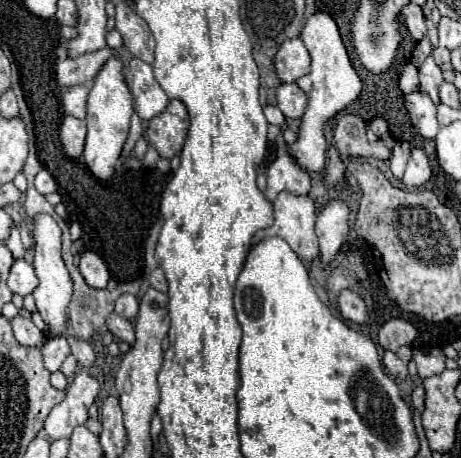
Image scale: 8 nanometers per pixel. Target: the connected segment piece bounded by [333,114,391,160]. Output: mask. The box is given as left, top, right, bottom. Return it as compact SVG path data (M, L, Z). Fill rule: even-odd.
M341 116L333 130L335 146L343 156L363 156L363 158L391 158L391 150L381 142L367 142L365 138L365 122L359 116Z

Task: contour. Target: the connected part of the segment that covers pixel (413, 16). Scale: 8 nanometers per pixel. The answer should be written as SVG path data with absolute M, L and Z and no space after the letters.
M417 4L405 6L401 14L403 14L405 24L407 24L407 28L409 28L409 32L411 32L411 36L415 40L427 38L427 26L425 26L425 20L423 20L423 12L421 12L421 8Z

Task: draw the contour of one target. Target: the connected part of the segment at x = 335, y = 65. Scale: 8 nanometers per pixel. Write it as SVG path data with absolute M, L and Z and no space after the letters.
M317 10L315 14L311 14L307 18L303 32L301 32L301 40L311 54L311 72L307 76L299 78L297 84L307 92L309 104L301 118L303 124L299 130L299 138L295 144L289 146L289 154L297 156L297 162L307 172L319 172L325 166L325 152L327 152L323 124L329 118L333 118L337 112L341 112L345 106L349 106L353 100L357 100L357 96L361 92L361 80L359 80L355 68L351 66L351 60L347 56L347 50L343 46L335 20L327 12Z

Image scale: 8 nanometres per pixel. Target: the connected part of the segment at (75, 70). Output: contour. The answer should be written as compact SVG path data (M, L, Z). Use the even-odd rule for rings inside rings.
M101 48L89 54L81 54L77 58L65 58L57 64L57 82L61 86L91 82L111 56L117 56L117 50Z

